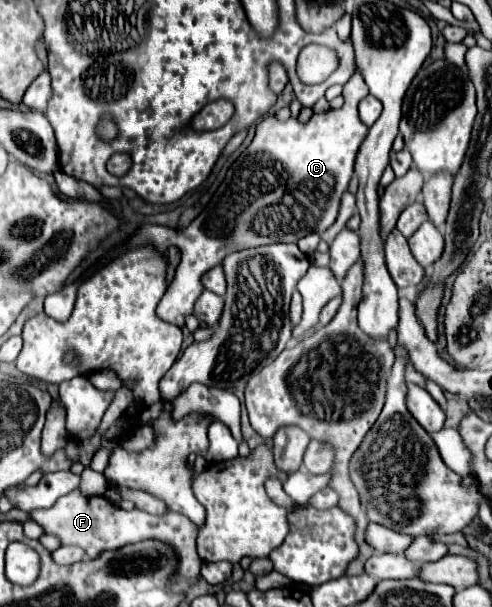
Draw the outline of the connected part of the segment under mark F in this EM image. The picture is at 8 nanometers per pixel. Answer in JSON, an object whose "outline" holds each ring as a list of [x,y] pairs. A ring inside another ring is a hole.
{"outline":[[[79,489],[63,495],[51,509],[31,511],[29,517],[43,527],[45,533],[55,535],[61,545],[77,545],[85,551],[87,559],[93,559],[93,555],[99,555],[99,551],[117,551],[117,547],[123,547],[127,543],[139,543],[143,539],[155,539],[161,543],[167,543],[175,547],[175,555],[179,559],[179,567],[173,575],[173,581],[181,579],[197,579],[201,573],[201,557],[195,549],[197,529],[195,523],[191,523],[185,515],[179,513],[165,513],[165,515],[151,515],[147,511],[125,511],[117,505],[113,505],[107,497],[85,497]]]}

